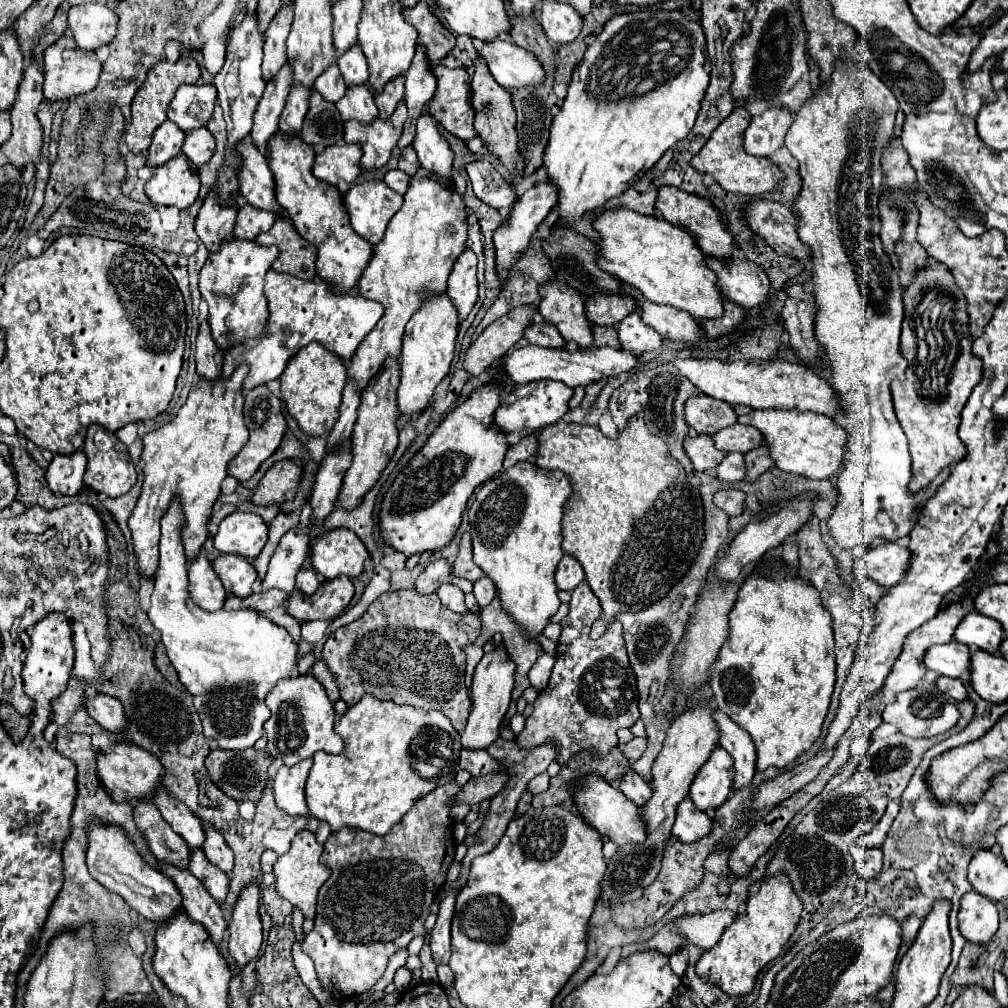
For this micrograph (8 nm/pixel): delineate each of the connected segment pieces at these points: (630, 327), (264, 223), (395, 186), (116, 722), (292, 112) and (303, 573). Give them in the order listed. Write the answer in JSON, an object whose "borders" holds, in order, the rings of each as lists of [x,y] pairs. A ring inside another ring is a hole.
{"borders":[[[[638,312],[628,314],[618,324],[618,340],[620,340],[624,350],[632,350],[636,354],[658,350],[662,346],[660,334],[656,330],[648,328],[648,324],[642,322]]],[[[244,204],[236,216],[234,236],[240,240],[254,240],[260,232],[268,232],[272,228],[274,220],[276,220],[276,216],[272,212],[256,210],[256,208]]],[[[396,168],[396,170],[390,170],[390,172],[386,174],[384,182],[386,182],[394,192],[398,192],[398,194],[406,194],[406,188],[408,188],[410,176],[408,176],[406,172],[402,172],[402,170]]],[[[88,694],[82,700],[84,710],[106,730],[110,732],[120,732],[126,726],[126,718],[124,718],[124,708],[120,704],[120,700],[116,700],[114,696],[108,694]]],[[[292,88],[284,106],[284,112],[280,116],[280,132],[284,136],[296,136],[302,128],[302,120],[308,110],[308,96],[310,92],[304,92],[304,88]]],[[[302,568],[302,570],[298,572],[296,588],[298,588],[302,594],[310,596],[310,594],[314,594],[314,592],[316,592],[316,588],[318,588],[318,586],[320,586],[320,582],[316,580],[316,574],[314,574],[314,570],[312,570],[312,568]]]]}

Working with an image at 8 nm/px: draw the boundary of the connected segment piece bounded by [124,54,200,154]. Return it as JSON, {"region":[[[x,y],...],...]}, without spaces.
{"region":[[[188,54],[180,56],[178,62],[166,62],[166,60],[162,60],[160,64],[156,64],[152,68],[152,72],[148,74],[148,80],[142,84],[140,92],[136,92],[136,96],[132,100],[132,120],[130,120],[130,124],[126,128],[126,134],[124,134],[124,142],[126,142],[126,146],[128,146],[130,152],[140,154],[140,152],[148,150],[150,140],[152,140],[152,132],[166,120],[166,110],[168,110],[168,104],[174,98],[174,92],[182,84],[194,84],[194,82],[198,82],[198,78],[200,78],[198,62],[192,56],[188,56]]]}

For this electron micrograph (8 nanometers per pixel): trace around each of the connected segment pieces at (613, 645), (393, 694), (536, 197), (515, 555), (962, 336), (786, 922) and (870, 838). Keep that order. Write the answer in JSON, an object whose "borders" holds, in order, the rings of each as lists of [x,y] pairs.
{"borders":[[[[582,580],[572,590],[570,614],[560,622],[562,634],[556,648],[556,664],[550,684],[534,700],[534,712],[526,718],[526,726],[516,738],[524,748],[554,742],[558,746],[556,760],[562,766],[582,748],[606,754],[618,744],[616,730],[630,728],[640,716],[636,678],[626,656],[620,622],[616,618],[610,620],[606,632],[598,640],[590,638],[590,628],[600,614],[602,608],[598,598],[590,590],[588,582]]],[[[412,588],[398,592],[390,590],[376,598],[358,620],[330,634],[322,650],[322,660],[334,674],[340,698],[346,702],[348,708],[354,706],[364,694],[372,694],[378,700],[408,704],[424,712],[438,710],[450,718],[454,730],[460,734],[464,730],[464,720],[468,718],[470,708],[470,698],[464,684],[466,654],[462,648],[472,644],[478,638],[478,634],[480,634],[480,616],[472,612],[464,614],[452,612],[440,602],[438,594],[420,596]]],[[[680,10],[630,12],[608,20],[578,64],[576,76],[572,76],[568,86],[568,96],[564,98],[564,104],[554,116],[550,128],[544,166],[548,170],[548,178],[556,180],[558,188],[546,180],[532,186],[516,200],[510,220],[504,222],[494,236],[498,274],[504,278],[510,272],[514,260],[518,260],[524,248],[528,248],[532,234],[556,202],[560,218],[578,220],[586,210],[600,208],[606,200],[628,190],[628,184],[636,180],[638,172],[652,168],[670,146],[684,140],[694,126],[708,84],[710,58],[706,54],[704,30],[698,20],[686,18]]],[[[520,462],[508,470],[502,470],[492,480],[482,484],[468,508],[474,564],[496,584],[504,612],[524,630],[530,640],[538,642],[550,618],[556,614],[560,600],[554,584],[554,570],[564,556],[562,550],[562,516],[566,496],[572,494],[572,486],[566,474],[560,470],[542,470],[532,462]]],[[[932,260],[932,268],[928,272],[920,272],[916,280],[904,290],[904,324],[900,336],[900,352],[908,360],[908,372],[904,382],[892,384],[892,398],[896,418],[908,438],[910,456],[912,456],[912,478],[908,484],[908,492],[916,494],[926,488],[946,466],[956,464],[966,456],[966,448],[958,438],[960,412],[972,392],[972,388],[982,380],[980,360],[972,356],[972,336],[968,332],[968,312],[964,306],[964,296],[960,296],[960,288],[952,284],[952,274],[944,270],[944,264],[936,264]]],[[[784,872],[778,876],[764,876],[750,886],[746,910],[736,914],[734,922],[722,932],[718,944],[710,950],[704,950],[696,962],[698,976],[718,984],[724,992],[732,996],[744,996],[754,988],[758,972],[774,960],[782,946],[792,936],[802,912],[802,900],[794,894],[792,884]]],[[[890,802],[888,808],[886,808],[886,812],[884,812],[884,816],[880,818],[880,822],[878,822],[870,832],[862,834],[862,836],[856,840],[856,844],[858,844],[858,846],[872,846],[872,848],[876,846],[876,848],[878,848],[878,846],[886,840],[886,834],[888,834],[888,830],[890,830],[890,826],[892,826],[898,810],[900,810],[900,806],[898,806],[896,802]]]]}

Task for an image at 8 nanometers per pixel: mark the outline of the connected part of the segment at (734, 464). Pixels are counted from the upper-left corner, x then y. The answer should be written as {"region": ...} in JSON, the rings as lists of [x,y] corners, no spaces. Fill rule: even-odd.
{"region":[[[740,452],[728,454],[716,468],[716,478],[720,482],[738,482],[744,478],[744,456]]]}

